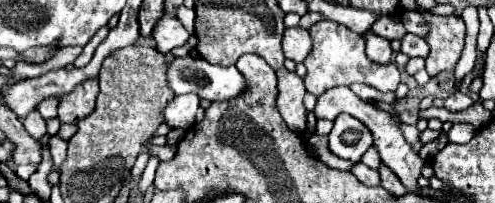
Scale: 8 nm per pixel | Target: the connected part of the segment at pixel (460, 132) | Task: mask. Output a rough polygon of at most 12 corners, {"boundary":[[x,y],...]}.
{"boundary":[[466,123],[453,124],[449,142],[468,143],[477,129]]}

